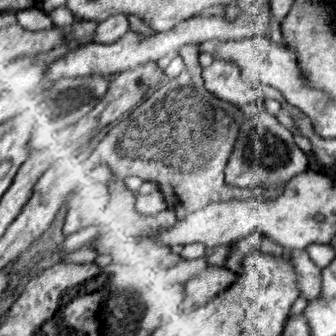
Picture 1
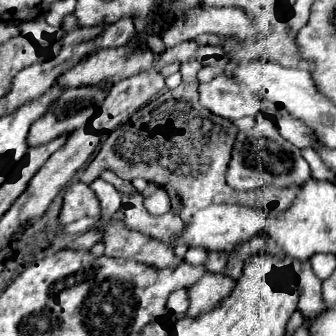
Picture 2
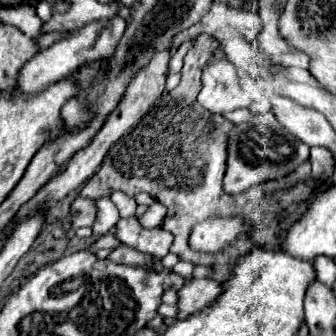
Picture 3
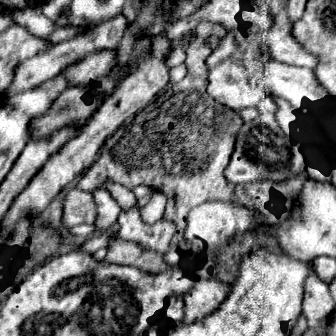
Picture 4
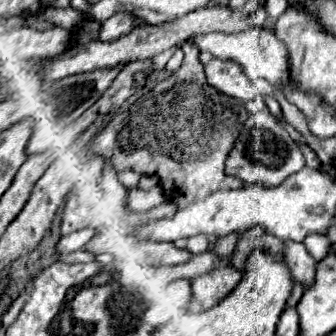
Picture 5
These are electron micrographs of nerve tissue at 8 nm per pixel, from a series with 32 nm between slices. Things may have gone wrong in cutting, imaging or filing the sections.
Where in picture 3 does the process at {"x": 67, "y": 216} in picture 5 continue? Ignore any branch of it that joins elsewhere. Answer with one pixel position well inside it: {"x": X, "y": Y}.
{"x": 84, "y": 212}

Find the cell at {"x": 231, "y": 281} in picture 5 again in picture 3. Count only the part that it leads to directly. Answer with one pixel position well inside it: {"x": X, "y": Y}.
{"x": 198, "y": 294}

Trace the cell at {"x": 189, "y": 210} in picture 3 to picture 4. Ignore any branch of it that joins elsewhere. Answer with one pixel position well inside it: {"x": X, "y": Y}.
{"x": 182, "y": 142}

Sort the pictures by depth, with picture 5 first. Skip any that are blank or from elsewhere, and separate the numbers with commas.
5, 1, 2, 4, 3

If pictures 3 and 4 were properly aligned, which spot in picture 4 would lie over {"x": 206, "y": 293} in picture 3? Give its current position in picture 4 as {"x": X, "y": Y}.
{"x": 208, "y": 298}

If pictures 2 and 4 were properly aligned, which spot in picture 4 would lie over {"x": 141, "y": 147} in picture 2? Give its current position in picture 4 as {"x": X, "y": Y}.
{"x": 146, "y": 147}

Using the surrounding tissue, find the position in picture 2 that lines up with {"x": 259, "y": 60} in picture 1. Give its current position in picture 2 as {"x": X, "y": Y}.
{"x": 264, "y": 77}

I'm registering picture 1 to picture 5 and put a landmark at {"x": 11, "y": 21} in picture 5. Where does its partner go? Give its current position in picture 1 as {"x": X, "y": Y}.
{"x": 5, "y": 16}

